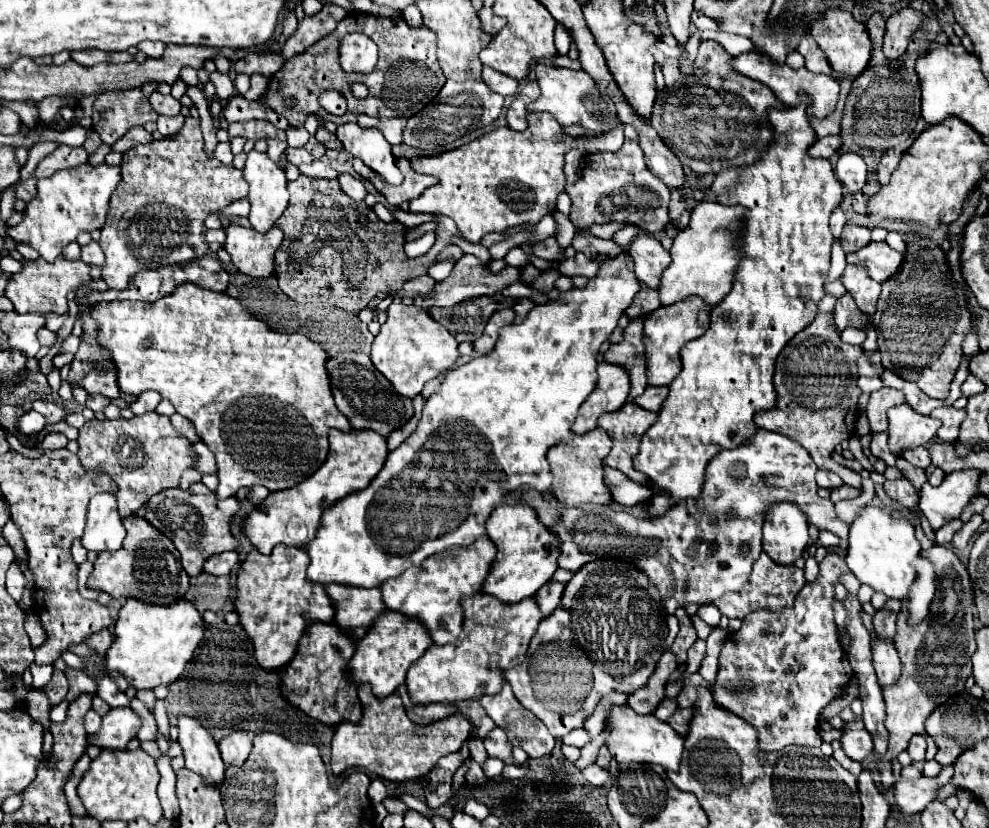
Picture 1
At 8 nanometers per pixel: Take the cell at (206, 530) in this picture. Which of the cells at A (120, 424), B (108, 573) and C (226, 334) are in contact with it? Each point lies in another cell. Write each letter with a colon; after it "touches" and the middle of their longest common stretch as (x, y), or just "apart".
A: touches (160, 491)
B: touches (172, 543)
C: touches (223, 496)

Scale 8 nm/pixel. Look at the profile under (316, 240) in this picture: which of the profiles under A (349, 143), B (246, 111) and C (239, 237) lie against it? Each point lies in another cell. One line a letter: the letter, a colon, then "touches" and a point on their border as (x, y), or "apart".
A: apart
B: apart
C: touches (278, 246)

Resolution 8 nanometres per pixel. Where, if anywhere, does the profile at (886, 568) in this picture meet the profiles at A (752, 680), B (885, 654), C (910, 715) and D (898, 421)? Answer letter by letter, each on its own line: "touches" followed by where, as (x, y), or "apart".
A: touches (846, 563)
B: apart
C: touches (926, 614)
D: apart

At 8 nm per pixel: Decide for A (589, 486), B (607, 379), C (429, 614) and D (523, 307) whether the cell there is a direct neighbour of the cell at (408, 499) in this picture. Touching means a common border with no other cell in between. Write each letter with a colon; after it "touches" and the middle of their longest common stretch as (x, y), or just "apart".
A: touches (548, 460)
B: touches (585, 399)
C: touches (431, 555)
D: touches (525, 317)

